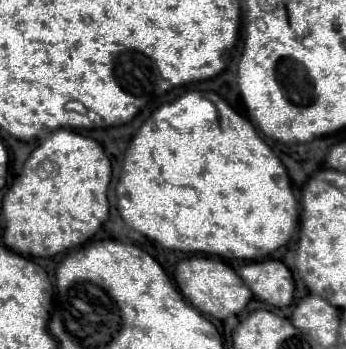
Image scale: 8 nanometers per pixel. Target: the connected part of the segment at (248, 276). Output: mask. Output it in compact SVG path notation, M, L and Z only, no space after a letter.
M275 259L245 263L239 275L249 285L254 297L274 307L289 306L294 297L294 282L289 269Z

